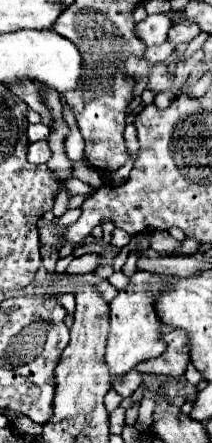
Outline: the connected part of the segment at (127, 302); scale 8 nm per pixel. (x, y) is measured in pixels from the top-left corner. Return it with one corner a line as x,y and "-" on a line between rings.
135,272
129,284
125,286
125,290
121,290
119,296
109,304
111,306
111,330
107,338
105,364
109,366
109,374
113,378
125,376
139,362
155,358
165,350
165,344
159,340
161,322
153,314
153,302
149,302
149,278
153,278
149,272

